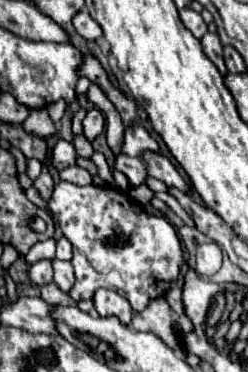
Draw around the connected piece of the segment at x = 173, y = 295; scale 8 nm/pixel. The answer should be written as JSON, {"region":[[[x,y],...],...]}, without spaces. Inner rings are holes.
{"region":[[[172,287],[172,289],[168,289],[168,291],[164,293],[164,299],[166,299],[168,305],[172,307],[172,311],[178,313],[178,315],[184,313],[184,307],[182,307],[182,299],[180,299],[180,297],[182,297],[182,295],[180,295],[180,289],[178,289],[178,287]]]}

